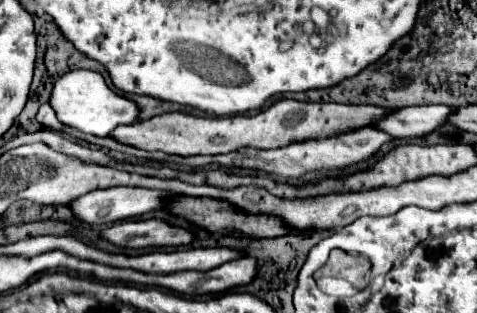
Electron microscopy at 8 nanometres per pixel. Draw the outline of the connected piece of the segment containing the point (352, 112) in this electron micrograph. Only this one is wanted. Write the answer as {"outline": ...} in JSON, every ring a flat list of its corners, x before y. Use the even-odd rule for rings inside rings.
{"outline":[[282,99,272,107,246,117,196,117,188,113,164,113,146,121,136,121,134,125,118,125,110,137,118,143,144,149,144,151,164,151,168,155,214,155,230,153,242,147,254,149,278,149,292,145,294,141,310,141,318,137,336,137,336,133,350,133,350,129,362,129,376,125,386,117,390,109,376,105,340,105,340,103,300,103,292,99]]}

